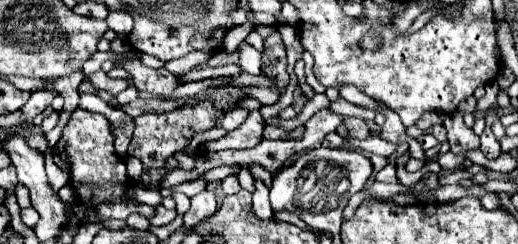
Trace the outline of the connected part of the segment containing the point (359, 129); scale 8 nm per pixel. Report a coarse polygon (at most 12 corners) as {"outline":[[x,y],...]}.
{"outline":[[343,118],[349,136],[369,138],[369,126],[359,118]]}

